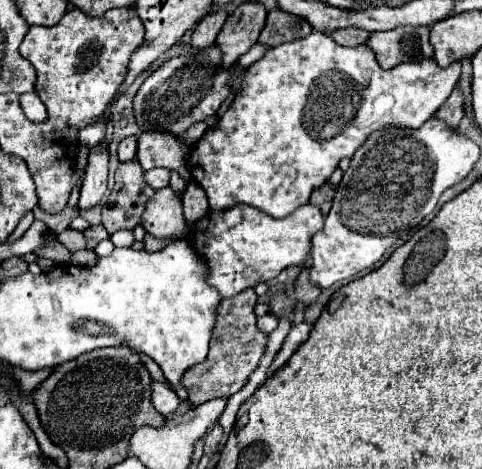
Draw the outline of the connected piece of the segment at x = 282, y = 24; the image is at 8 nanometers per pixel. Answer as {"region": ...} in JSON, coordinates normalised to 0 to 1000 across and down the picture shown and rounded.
{"region":[[[566,19],[554,32],[550,58],[537,75],[537,92],[571,100],[571,96],[583,96],[595,87],[624,83],[624,79],[641,75],[645,66],[649,66],[649,58],[641,53],[637,41],[604,32],[604,28],[583,23],[583,19]]]}

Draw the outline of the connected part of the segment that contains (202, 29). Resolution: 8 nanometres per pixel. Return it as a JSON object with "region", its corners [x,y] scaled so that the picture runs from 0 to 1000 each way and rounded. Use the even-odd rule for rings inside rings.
{"region":[[[463,19],[429,28],[413,45],[413,53],[405,58],[396,96],[413,100],[413,104],[421,104],[429,96],[442,96],[446,83],[450,83],[450,75],[454,75],[454,66],[459,66],[459,58],[463,58],[463,49],[467,49],[467,41],[471,41],[471,23],[463,23]]]}

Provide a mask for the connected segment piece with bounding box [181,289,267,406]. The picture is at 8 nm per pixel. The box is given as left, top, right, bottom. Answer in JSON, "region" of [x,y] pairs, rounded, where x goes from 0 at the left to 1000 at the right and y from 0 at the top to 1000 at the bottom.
{"region":[[[508,616],[496,629],[459,642],[454,693],[446,697],[446,719],[438,727],[429,765],[396,783],[396,791],[384,791],[376,808],[380,825],[390,836],[390,853],[402,866],[450,846],[479,846],[488,834],[504,825],[504,817],[512,812],[512,800],[521,800],[521,791],[533,783],[554,740],[554,714],[546,714],[529,697],[529,684],[533,684],[525,667],[529,646],[533,646],[533,629],[525,616]]]}

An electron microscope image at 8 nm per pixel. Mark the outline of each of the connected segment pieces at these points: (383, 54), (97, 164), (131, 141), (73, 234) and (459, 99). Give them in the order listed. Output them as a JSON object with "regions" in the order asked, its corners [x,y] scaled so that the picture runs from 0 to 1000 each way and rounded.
{"regions":[[[[824,58],[811,66],[770,70],[761,96],[778,109],[782,130],[795,147],[840,130],[898,122],[890,58]]],[[[193,313],[185,322],[185,348],[176,365],[176,382],[168,394],[168,420],[160,433],[164,450],[193,446],[222,407],[222,343],[226,322],[210,313]]],[[[259,292],[247,305],[247,343],[272,343],[284,330],[284,292]]],[[[135,488],[127,501],[122,501],[122,514],[143,531],[143,535],[168,535],[168,531],[180,531],[176,527],[176,501],[168,493],[156,493],[156,488]]],[[[952,186],[940,190],[940,198],[932,203],[932,211],[911,228],[911,237],[902,241],[915,258],[923,258],[932,271],[948,275],[952,258],[965,245],[965,215],[961,215],[961,198]]]]}

